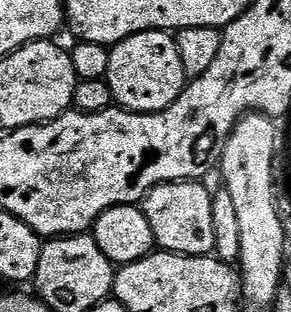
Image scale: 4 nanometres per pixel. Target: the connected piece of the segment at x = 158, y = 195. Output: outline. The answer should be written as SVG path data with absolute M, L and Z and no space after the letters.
M200 180L167 182L148 191L142 209L146 220L150 220L150 232L154 232L161 251L195 258L203 258L215 251L213 191L204 185Z

